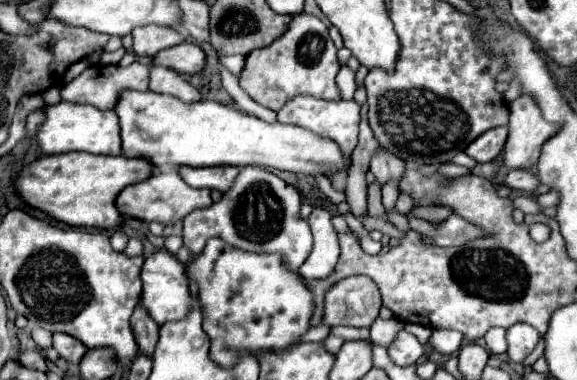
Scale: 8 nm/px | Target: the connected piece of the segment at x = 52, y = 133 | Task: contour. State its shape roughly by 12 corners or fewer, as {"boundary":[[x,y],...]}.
{"boundary":[[58,102],[44,108],[44,154],[120,154],[114,110]]}

